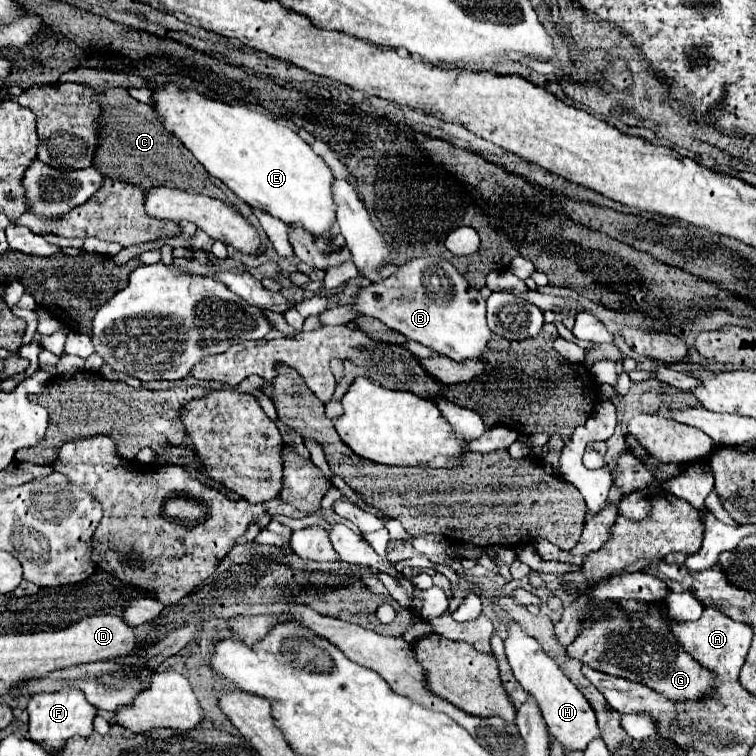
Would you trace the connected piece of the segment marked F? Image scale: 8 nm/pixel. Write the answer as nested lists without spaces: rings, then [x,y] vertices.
[[[60,680],[60,686],[58,690],[54,692],[46,692],[46,694],[32,694],[30,696],[30,702],[28,702],[28,714],[30,714],[30,732],[28,732],[28,738],[38,742],[38,744],[44,744],[52,750],[58,750],[64,746],[66,738],[70,736],[90,736],[94,732],[94,726],[92,726],[92,720],[96,718],[96,712],[98,708],[92,706],[84,692],[76,686],[72,686],[68,680]]]

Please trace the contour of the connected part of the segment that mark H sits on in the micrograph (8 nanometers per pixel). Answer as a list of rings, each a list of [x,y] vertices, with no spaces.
[[[512,620],[506,638],[504,638],[504,650],[508,656],[508,662],[512,666],[512,672],[520,686],[530,692],[542,710],[542,716],[548,724],[550,734],[566,748],[566,750],[584,750],[592,738],[600,736],[596,716],[588,700],[582,696],[582,692],[568,680],[568,676],[560,670],[560,666],[542,650],[542,646],[536,642],[536,638],[528,636],[522,626]]]

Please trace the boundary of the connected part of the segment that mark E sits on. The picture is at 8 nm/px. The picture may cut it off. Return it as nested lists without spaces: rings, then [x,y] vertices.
[[[174,84],[154,90],[154,108],[164,120],[166,128],[174,132],[192,150],[198,162],[202,162],[202,166],[214,178],[222,180],[248,206],[262,210],[282,220],[288,226],[302,226],[314,238],[320,238],[326,234],[326,230],[332,230],[336,222],[336,202],[334,202],[334,180],[336,178],[330,166],[294,130],[290,130],[288,126],[264,114],[252,112],[244,106],[228,106],[224,102],[206,98],[198,94],[196,90],[180,90]]]

